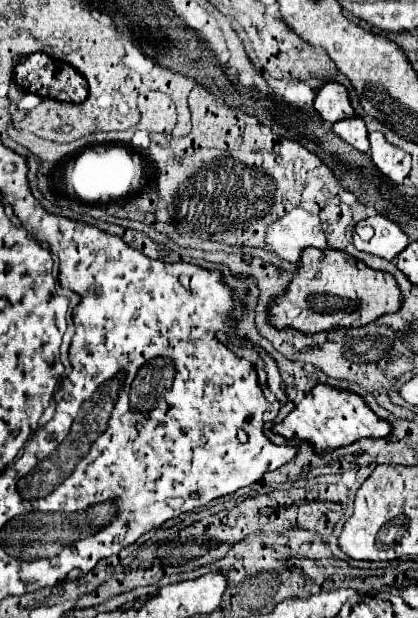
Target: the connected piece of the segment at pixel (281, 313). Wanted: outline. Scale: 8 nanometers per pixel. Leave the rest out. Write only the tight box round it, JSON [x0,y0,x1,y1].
[269,250,401,334]

